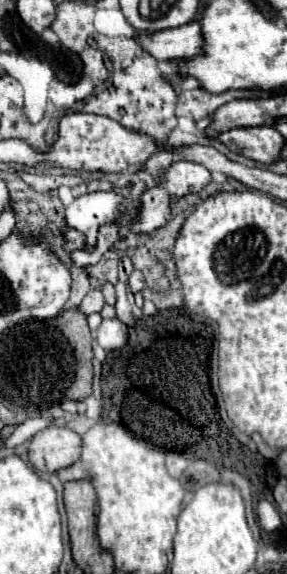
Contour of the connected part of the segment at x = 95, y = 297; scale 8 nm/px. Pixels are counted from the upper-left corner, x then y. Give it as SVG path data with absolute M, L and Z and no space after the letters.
M93 289L85 295L85 299L81 301L79 309L85 313L85 315L91 315L91 313L99 313L101 307L105 305L105 299L103 299L103 293L101 289Z

